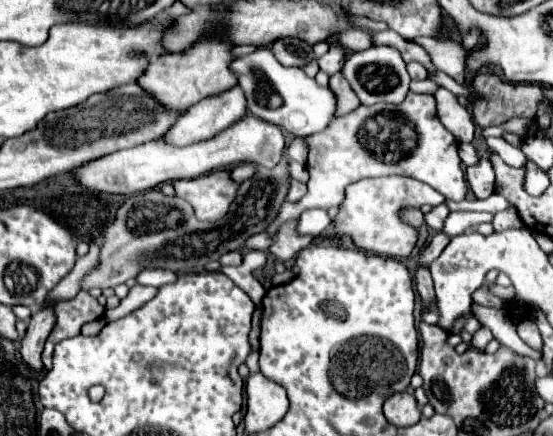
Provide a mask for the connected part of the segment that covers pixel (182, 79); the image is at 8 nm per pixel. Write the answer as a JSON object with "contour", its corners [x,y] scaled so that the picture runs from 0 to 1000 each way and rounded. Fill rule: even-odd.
{"contour":[[[362,92],[333,124],[293,124],[271,138],[260,170],[246,183],[250,197],[307,257],[333,257],[358,229],[401,216],[427,197],[427,174],[412,147],[420,138],[416,101],[394,92]]]}

